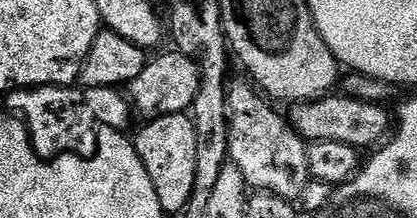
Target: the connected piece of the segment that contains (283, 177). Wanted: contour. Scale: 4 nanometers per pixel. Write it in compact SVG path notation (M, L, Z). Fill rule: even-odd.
M231 82L226 92L228 113L231 115L228 129L229 162L238 168L251 188L279 195L281 199L301 200L302 191L311 182L307 144L283 114L281 117L273 111L269 107L271 104L249 82L246 83Z

